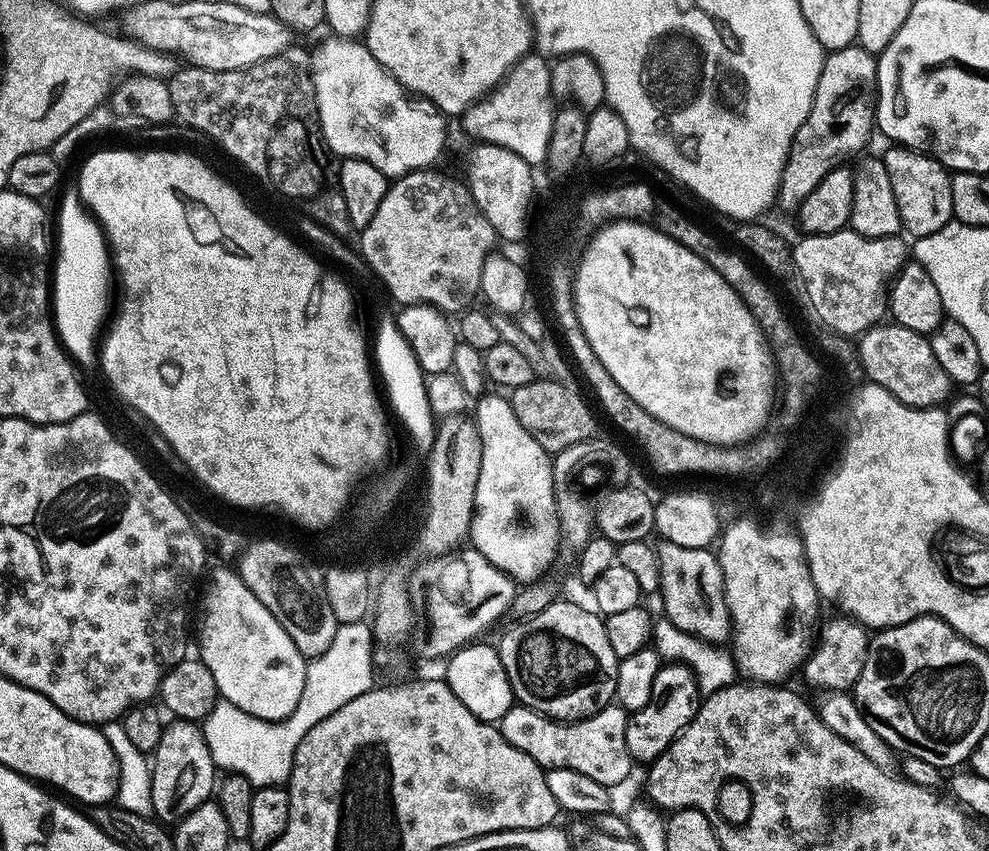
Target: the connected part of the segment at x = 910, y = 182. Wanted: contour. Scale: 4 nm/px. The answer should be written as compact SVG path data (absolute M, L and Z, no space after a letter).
M901 146L888 147L882 153L882 159L890 174L890 186L894 186L894 198L898 202L903 231L917 238L942 230L953 219L952 176L949 170L935 157L924 155L923 152Z

